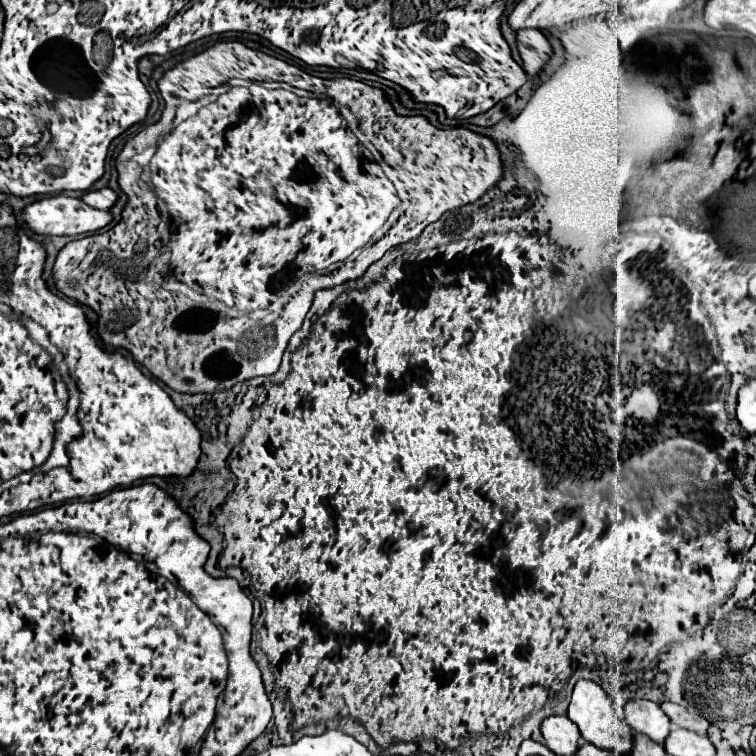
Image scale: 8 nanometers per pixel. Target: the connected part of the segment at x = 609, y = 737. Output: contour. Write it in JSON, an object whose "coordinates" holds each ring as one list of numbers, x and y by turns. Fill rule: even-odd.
{"coordinates":[[589,679,577,681,577,685,573,689,573,699,571,699,567,717,579,727,583,739,597,745,599,749,609,749,609,751,615,751,615,753,621,753,621,755,631,753,631,737,633,737,633,733,619,729,621,723,623,723,623,711,621,711,621,707,617,707,613,703,609,693,599,683,589,681]]}

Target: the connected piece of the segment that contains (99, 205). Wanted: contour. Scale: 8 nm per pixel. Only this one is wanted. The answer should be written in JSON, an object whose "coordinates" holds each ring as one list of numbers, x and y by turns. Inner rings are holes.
{"coordinates":[[97,189,97,191,87,191,79,197,85,205,91,205,93,209,109,209,115,199,117,199,117,193,113,189]]}

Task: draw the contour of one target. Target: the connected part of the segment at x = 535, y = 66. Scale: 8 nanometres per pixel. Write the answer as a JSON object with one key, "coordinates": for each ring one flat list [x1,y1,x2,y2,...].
{"coordinates":[[539,29,517,31,517,49,527,75,537,75,553,55,549,39]]}

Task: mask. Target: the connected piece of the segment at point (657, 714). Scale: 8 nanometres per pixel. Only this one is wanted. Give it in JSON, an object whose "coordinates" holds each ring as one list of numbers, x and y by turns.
{"coordinates":[[639,699,639,703,637,701,625,703,625,721,631,729,633,729,633,723,629,715,633,711,639,711,639,731,637,733,645,733,657,743,663,743,667,739,667,735,671,733,671,719,663,713,663,709,657,703,645,701,645,699]]}

